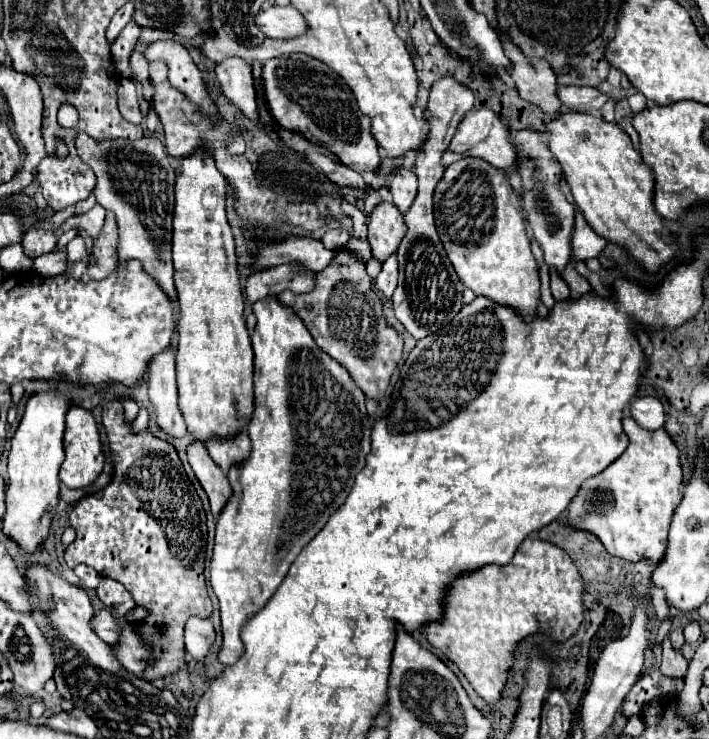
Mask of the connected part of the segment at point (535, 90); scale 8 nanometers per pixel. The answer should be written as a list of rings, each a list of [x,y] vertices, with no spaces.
[[[500,39],[504,53],[512,61],[508,73],[512,75],[518,95],[538,105],[544,113],[556,113],[560,109],[560,101],[556,97],[556,73],[552,71],[546,59],[528,59],[516,43],[508,43],[508,39]]]

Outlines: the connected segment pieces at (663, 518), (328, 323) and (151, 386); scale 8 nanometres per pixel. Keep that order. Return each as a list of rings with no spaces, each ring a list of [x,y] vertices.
[[[630,415],[624,417],[624,431],[630,439],[628,449],[624,455],[620,455],[612,465],[606,467],[606,471],[590,477],[578,491],[578,495],[568,505],[568,513],[564,521],[570,527],[586,529],[594,533],[606,547],[606,551],[614,557],[622,557],[628,561],[640,561],[650,559],[652,563],[658,563],[666,551],[668,541],[668,529],[672,523],[672,515],[676,511],[676,505],[680,503],[682,495],[682,465],[680,465],[680,451],[674,445],[674,441],[666,435],[664,429],[646,431],[640,425],[634,423]]]
[[[336,249],[332,263],[324,271],[316,273],[314,279],[312,291],[282,291],[278,293],[278,299],[302,317],[322,351],[348,369],[358,387],[364,389],[366,399],[382,401],[390,385],[390,377],[402,357],[404,339],[388,325],[382,299],[374,291],[374,281],[366,273],[364,261],[348,249]]]
[[[170,345],[158,353],[148,365],[148,395],[158,425],[172,437],[184,437],[184,417],[178,405],[176,383],[176,347]]]

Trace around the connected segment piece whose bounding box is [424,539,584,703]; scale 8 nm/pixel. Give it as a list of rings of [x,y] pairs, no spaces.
[[[524,539],[518,547],[514,559],[504,565],[486,565],[476,571],[468,571],[458,575],[452,585],[446,589],[444,607],[442,607],[442,621],[432,621],[424,625],[426,639],[438,647],[456,667],[466,675],[474,691],[484,697],[488,703],[498,699],[498,691],[502,691],[506,673],[512,667],[512,653],[520,639],[536,633],[548,631],[556,641],[568,639],[582,623],[582,579],[576,571],[568,553],[550,541],[542,539]]]

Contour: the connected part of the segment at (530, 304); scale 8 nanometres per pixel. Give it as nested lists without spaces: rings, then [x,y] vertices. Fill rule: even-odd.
[[[476,157],[448,165],[434,191],[434,219],[448,259],[468,289],[496,303],[516,307],[524,319],[536,315],[540,301],[538,265],[530,253],[518,195],[504,171],[496,171]]]

